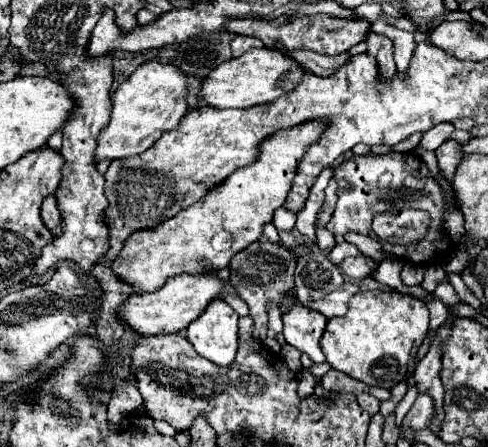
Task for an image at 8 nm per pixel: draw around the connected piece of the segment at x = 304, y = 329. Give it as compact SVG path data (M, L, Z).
M294 306L288 314L282 316L282 322L284 322L284 338L290 346L308 354L312 362L326 360L320 348L320 338L328 322L326 316L306 306Z

